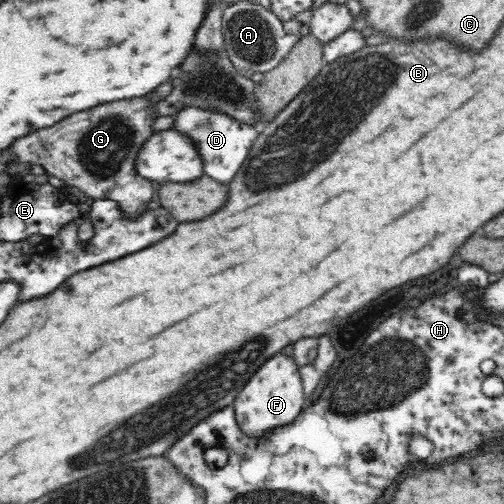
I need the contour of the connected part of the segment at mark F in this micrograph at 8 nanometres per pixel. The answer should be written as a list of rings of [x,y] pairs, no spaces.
[[[279,353],[246,382],[232,407],[238,428],[244,436],[266,438],[268,432],[292,424],[302,414],[304,404],[306,404],[306,395],[299,367],[294,362],[294,358]]]

